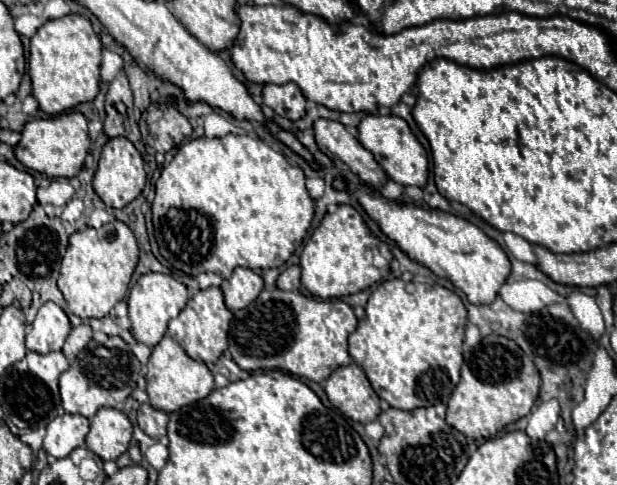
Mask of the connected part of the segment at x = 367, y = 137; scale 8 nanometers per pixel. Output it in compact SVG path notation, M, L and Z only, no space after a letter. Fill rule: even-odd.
M367 114L359 126L359 142L363 144L365 150L373 152L375 160L379 162L379 166L385 170L385 174L403 184L403 186L419 186L423 188L427 184L427 174L429 174L429 162L427 162L427 154L423 150L423 146L419 144L419 140L411 134L407 122L399 116L375 116L375 114Z

